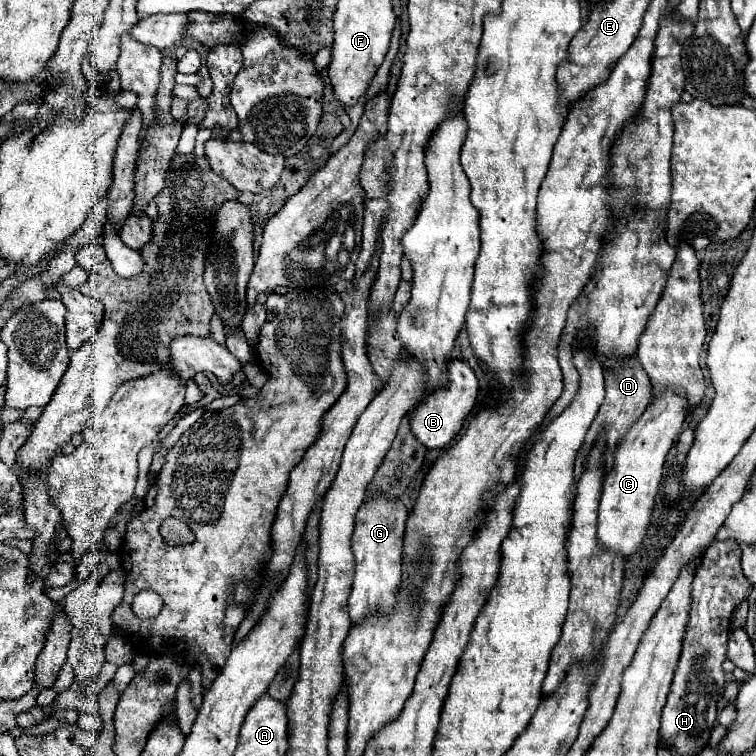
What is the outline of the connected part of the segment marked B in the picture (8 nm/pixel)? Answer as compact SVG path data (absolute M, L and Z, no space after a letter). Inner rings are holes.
M449 359L447 367L445 367L445 373L447 373L447 383L437 387L429 395L429 399L423 399L413 409L413 417L409 417L409 423L413 419L411 431L413 431L415 439L419 443L423 443L427 449L441 449L441 447L445 447L447 443L451 443L457 437L457 433L461 431L467 415L475 407L477 393L479 393L477 377L463 359Z

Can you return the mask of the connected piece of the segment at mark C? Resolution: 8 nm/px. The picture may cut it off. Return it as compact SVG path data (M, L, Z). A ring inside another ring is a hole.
M665 391L661 395L655 395L647 405L645 413L637 419L637 423L633 423L633 427L629 427L621 443L617 443L615 463L613 469L605 475L601 503L599 503L597 537L603 547L621 551L623 557L629 557L643 543L643 537L649 529L655 497L661 485L663 463L677 433L681 431L687 411L689 411L689 401L685 395L675 391Z

